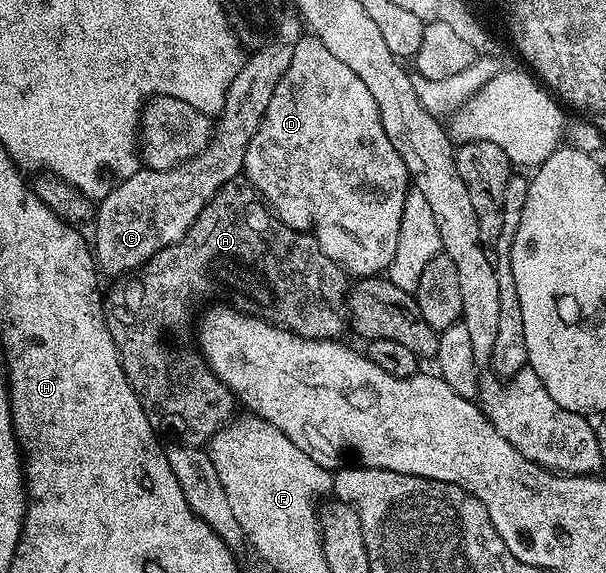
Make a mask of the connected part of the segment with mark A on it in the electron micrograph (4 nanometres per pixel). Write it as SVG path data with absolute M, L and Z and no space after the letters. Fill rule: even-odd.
M239 176L234 178L232 181L227 181L227 183L218 190L215 195L210 198L210 200L206 203L206 207L202 207L202 211L198 215L198 219L194 219L194 223L190 226L190 228L186 231L186 235L182 238L181 241L178 243L174 243L170 247L166 247L162 251L158 251L152 256L151 259L145 265L140 266L139 269L121 276L119 279L113 280L111 282L112 290L107 290L106 296L103 298L104 303L104 322L108 325L108 330L110 331L110 335L114 339L114 343L118 347L118 351L120 352L120 362L122 363L122 367L124 368L124 374L126 375L126 379L130 383L130 387L132 390L138 394L140 397L140 402L142 403L142 407L146 411L146 415L150 419L150 423L152 424L152 428L159 431L161 434L164 433L176 433L175 440L177 442L183 443L185 445L194 445L197 447L203 446L205 443L211 441L212 437L223 425L228 424L229 421L233 420L234 414L237 412L235 409L238 409L238 402L235 397L233 397L230 390L223 383L220 382L218 379L218 375L214 375L214 371L211 367L208 366L207 361L204 359L203 353L200 351L199 344L196 339L196 335L194 332L194 318L197 316L198 308L196 309L196 304L199 303L200 297L208 296L212 298L208 299L223 299L225 302L231 303L235 308L239 309L242 313L251 313L257 317L263 317L265 321L273 322L277 325L283 325L284 328L292 330L293 333L301 333L304 337L318 337L321 339L332 339L335 338L337 335L340 335L340 332L343 329L346 329L346 321L342 314L345 312L346 309L346 298L348 296L348 290L350 288L350 277L345 270L340 268L338 262L330 257L330 255L326 255L326 251L322 251L322 247L317 243L315 236L311 232L308 231L301 231L298 229L292 229L289 225L281 221L279 217L276 216L275 212L266 204L263 197L260 196L260 192L257 191L250 182L247 181L243 176Z

